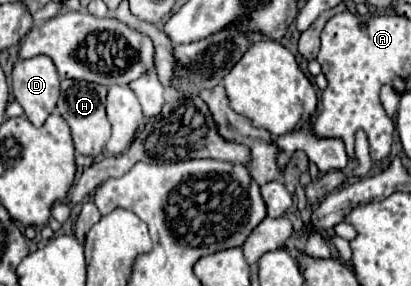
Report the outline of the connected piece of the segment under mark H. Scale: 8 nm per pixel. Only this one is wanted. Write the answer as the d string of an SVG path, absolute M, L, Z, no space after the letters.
M63 80L61 82L61 96L57 102L57 110L61 112L61 116L67 120L71 128L75 150L83 156L97 158L103 152L111 136L111 126L105 116L105 96L107 96L107 88L95 82L87 82L87 80Z

